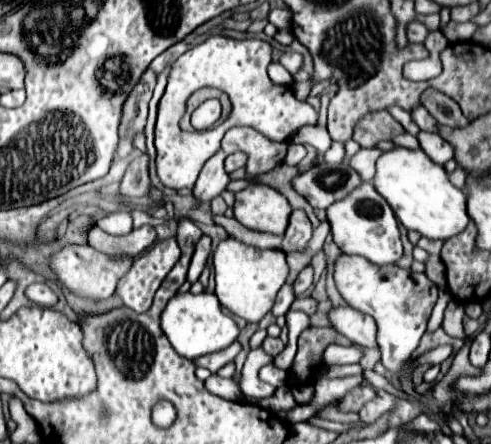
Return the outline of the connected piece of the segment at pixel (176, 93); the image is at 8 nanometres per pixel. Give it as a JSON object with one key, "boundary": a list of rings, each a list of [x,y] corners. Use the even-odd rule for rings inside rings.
{"boundary":[[[211,36],[209,40],[205,40],[203,44],[187,50],[173,66],[171,66],[171,76],[169,76],[169,84],[165,88],[165,94],[159,102],[159,114],[157,114],[157,126],[155,126],[155,148],[157,148],[157,176],[163,182],[163,186],[173,188],[173,190],[191,190],[195,186],[195,180],[203,168],[203,164],[219,150],[221,140],[225,136],[225,132],[233,126],[251,126],[257,132],[261,132],[263,136],[271,138],[271,140],[279,140],[285,142],[293,136],[295,130],[299,130],[301,126],[307,124],[317,124],[317,112],[313,110],[313,106],[309,106],[307,102],[299,102],[293,96],[293,90],[289,86],[275,86],[271,82],[271,78],[267,76],[267,66],[271,62],[271,46],[263,40],[233,40],[233,38],[225,38],[225,36]],[[199,88],[219,88],[221,92],[225,92],[231,100],[231,114],[229,118],[223,122],[223,126],[217,126],[217,132],[183,132],[179,128],[179,120],[185,112],[185,102],[187,98],[199,90]]]}

